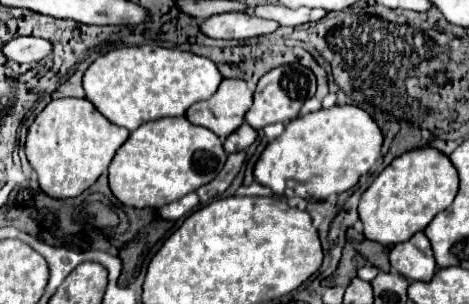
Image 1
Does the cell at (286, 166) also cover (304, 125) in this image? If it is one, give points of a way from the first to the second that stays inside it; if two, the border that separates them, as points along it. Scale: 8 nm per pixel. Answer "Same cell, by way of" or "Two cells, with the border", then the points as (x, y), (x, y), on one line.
Same cell, by way of (287, 144)

